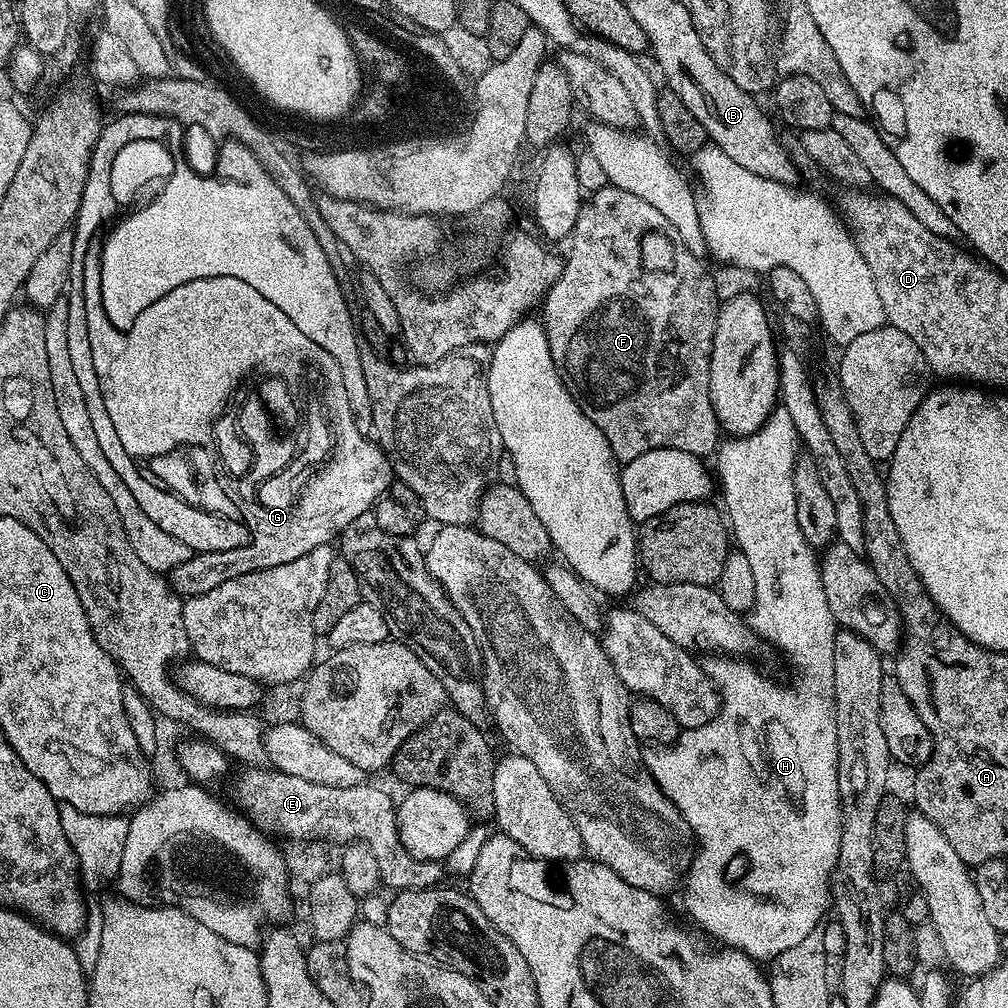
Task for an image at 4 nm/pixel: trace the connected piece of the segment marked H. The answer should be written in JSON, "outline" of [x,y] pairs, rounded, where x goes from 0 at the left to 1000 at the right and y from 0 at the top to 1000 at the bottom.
{"outline":[[[706,653],[706,656],[701,656],[700,666],[703,671],[706,672],[706,676],[710,679],[710,683],[714,686],[714,706],[710,711],[707,712],[704,717],[695,722],[680,722],[676,725],[675,730],[672,732],[671,736],[666,740],[655,740],[650,744],[651,746],[642,747],[641,761],[644,766],[646,766],[647,771],[651,773],[651,778],[658,786],[659,791],[665,796],[669,796],[669,800],[675,806],[676,812],[683,816],[684,821],[687,823],[687,828],[688,830],[689,836],[694,836],[694,842],[690,845],[690,850],[687,853],[687,858],[682,858],[681,868],[677,873],[677,881],[679,877],[679,897],[683,900],[683,905],[707,929],[708,932],[714,933],[715,938],[731,940],[733,944],[740,945],[744,951],[751,954],[765,954],[769,952],[772,946],[780,946],[780,942],[784,942],[784,938],[792,938],[792,935],[796,935],[796,931],[800,931],[800,927],[804,927],[804,923],[809,921],[813,921],[815,914],[818,912],[817,904],[822,904],[823,901],[823,880],[824,875],[824,863],[826,858],[831,851],[832,836],[835,834],[835,804],[833,803],[833,792],[832,792],[832,782],[831,782],[831,724],[829,723],[829,708],[826,699],[823,697],[822,691],[820,689],[813,690],[810,687],[793,687],[790,683],[777,683],[774,679],[769,679],[762,671],[757,671],[748,660],[742,659],[741,654],[738,653]]]}

